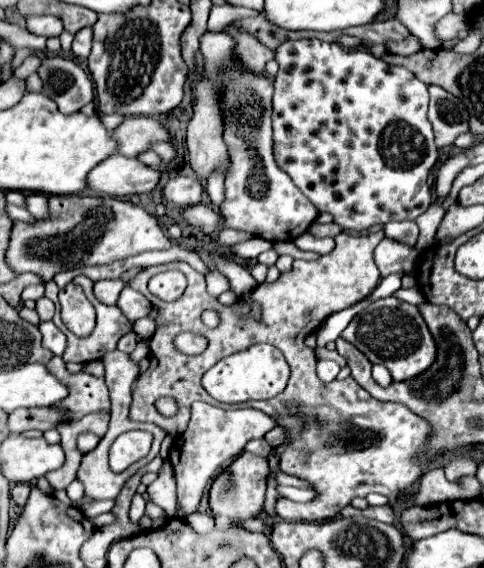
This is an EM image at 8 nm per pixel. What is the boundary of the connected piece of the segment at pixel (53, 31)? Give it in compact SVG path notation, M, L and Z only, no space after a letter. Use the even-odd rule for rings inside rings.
M32 16L26 20L28 32L36 36L58 36L62 32L62 22L56 16Z

